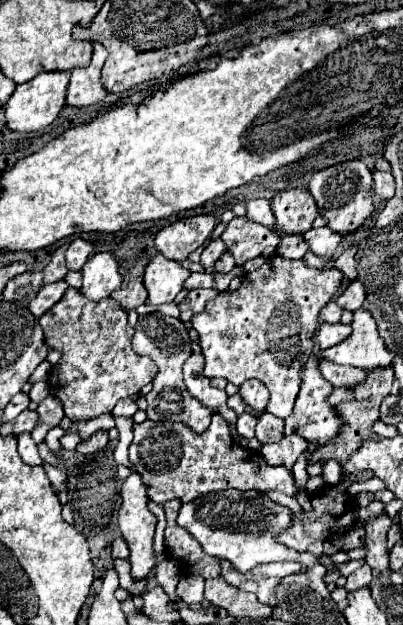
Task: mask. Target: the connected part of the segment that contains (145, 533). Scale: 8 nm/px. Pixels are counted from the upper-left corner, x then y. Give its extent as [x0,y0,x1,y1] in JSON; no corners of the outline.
[118,472,156,580]

